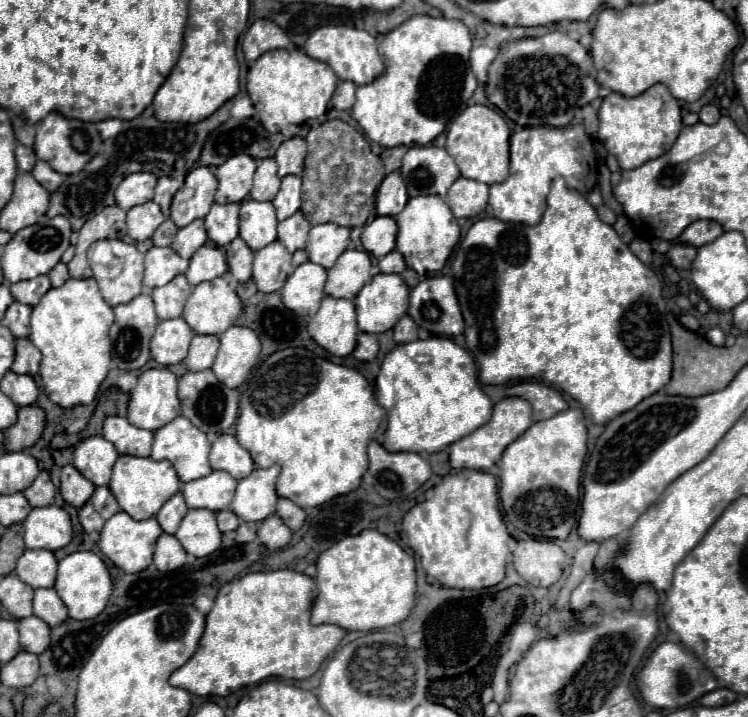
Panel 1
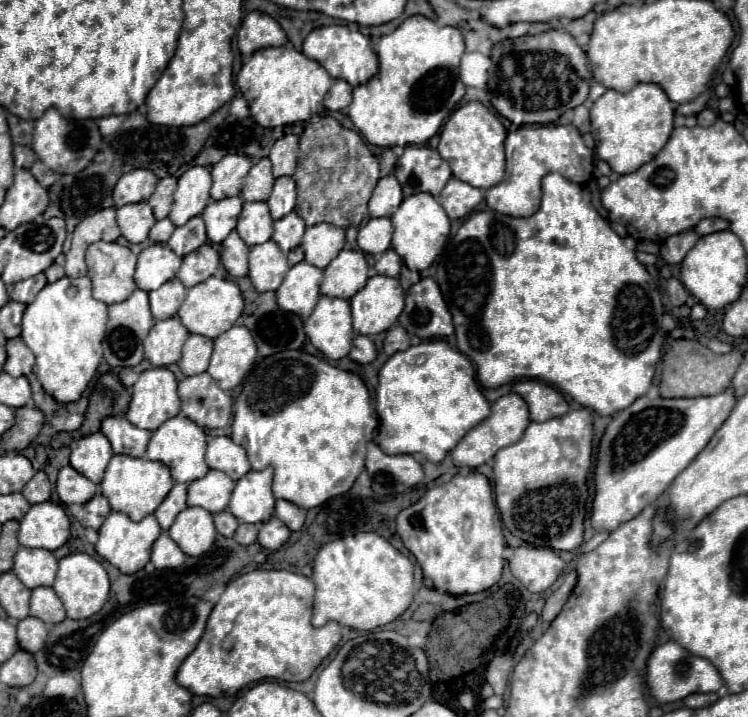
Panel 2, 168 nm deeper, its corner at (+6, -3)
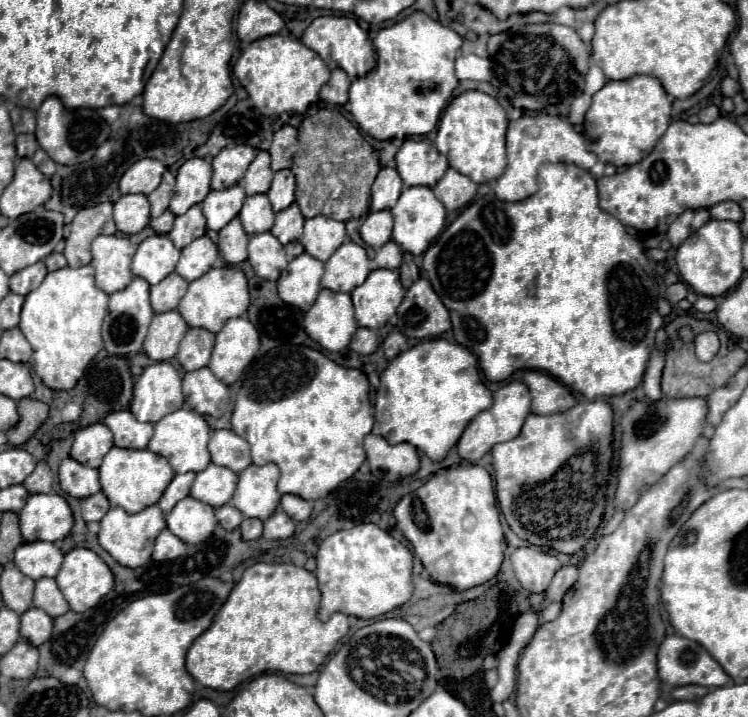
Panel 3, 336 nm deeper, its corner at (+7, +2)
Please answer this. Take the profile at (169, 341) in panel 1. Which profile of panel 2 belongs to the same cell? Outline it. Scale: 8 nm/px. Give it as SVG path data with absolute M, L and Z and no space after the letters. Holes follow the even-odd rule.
M178 318L160 320L154 324L144 342L144 356L154 366L168 366L180 360L182 346L190 332L182 326Z

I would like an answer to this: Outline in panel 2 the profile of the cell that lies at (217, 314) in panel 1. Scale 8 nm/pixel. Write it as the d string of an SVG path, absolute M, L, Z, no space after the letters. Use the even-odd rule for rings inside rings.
M212 276L188 290L188 296L178 310L178 318L188 328L188 332L208 338L218 338L218 334L224 334L226 330L230 330L230 326L234 326L234 322L242 314L242 308L244 300L236 282Z

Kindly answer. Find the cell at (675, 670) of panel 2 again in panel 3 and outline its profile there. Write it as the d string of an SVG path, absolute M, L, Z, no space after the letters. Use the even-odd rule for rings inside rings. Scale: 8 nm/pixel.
M669 635L663 639L663 643L659 645L659 653L657 653L657 667L659 667L659 677L661 681L669 683L669 685L703 685L703 687L721 687L727 685L731 681L731 677L723 671L723 667L707 653L707 649L703 645L699 645L697 641L685 639L681 635Z

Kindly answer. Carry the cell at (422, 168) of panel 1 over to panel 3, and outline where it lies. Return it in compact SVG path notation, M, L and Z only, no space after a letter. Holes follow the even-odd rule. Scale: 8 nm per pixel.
M407 139L395 155L395 167L407 187L433 187L447 171L447 157L429 141Z

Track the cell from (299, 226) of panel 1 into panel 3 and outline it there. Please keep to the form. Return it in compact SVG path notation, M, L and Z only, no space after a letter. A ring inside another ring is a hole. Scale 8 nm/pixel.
M293 203L275 215L275 225L271 227L271 233L283 245L287 245L291 241L297 241L303 235L303 223L305 223L305 217L301 215L299 205Z

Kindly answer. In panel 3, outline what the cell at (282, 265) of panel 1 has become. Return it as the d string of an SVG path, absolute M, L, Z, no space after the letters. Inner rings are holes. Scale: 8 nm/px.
M269 231L251 235L249 263L259 277L269 281L277 281L281 271L285 271L285 265L289 265L285 257L285 247Z

